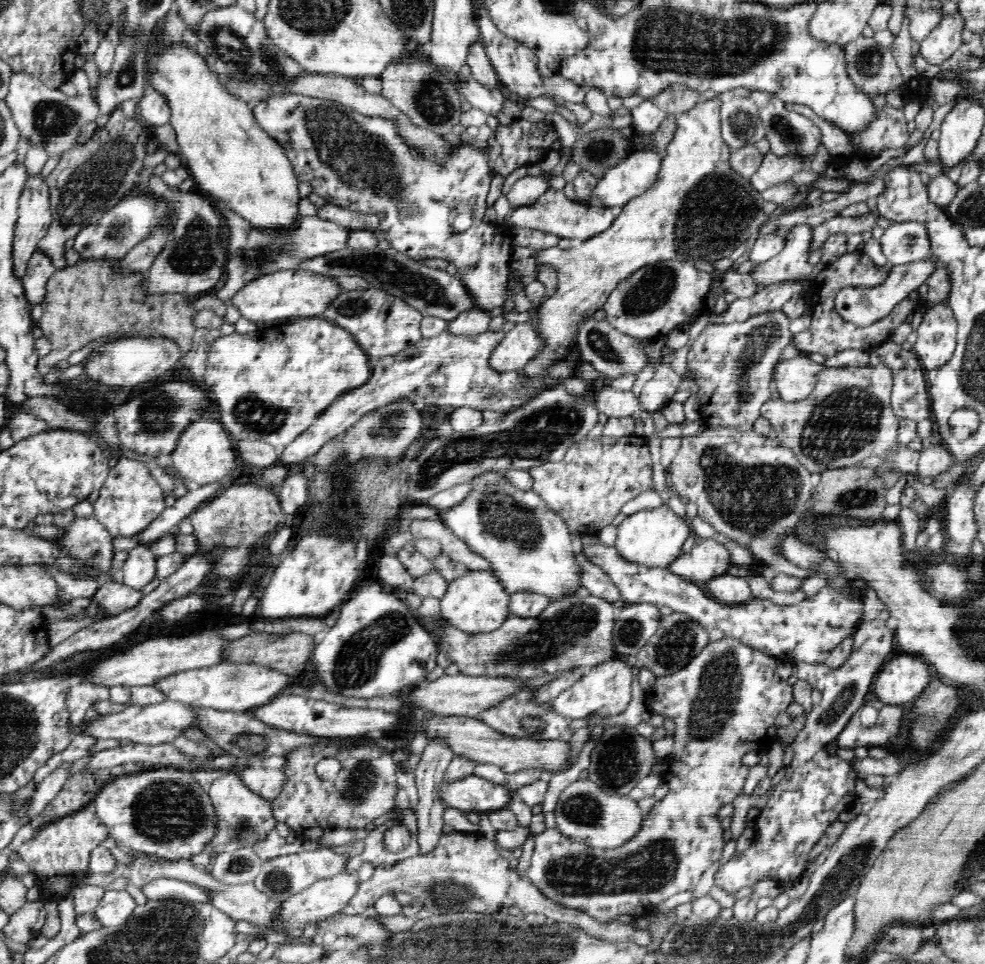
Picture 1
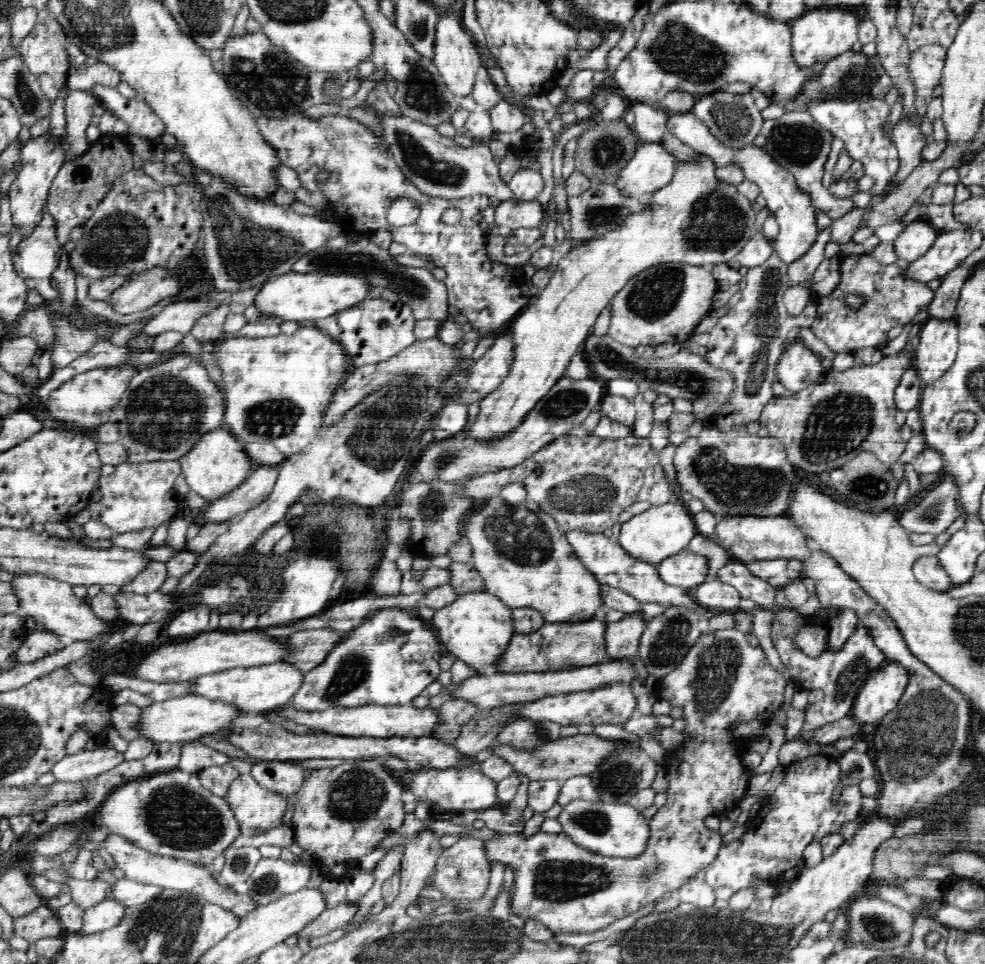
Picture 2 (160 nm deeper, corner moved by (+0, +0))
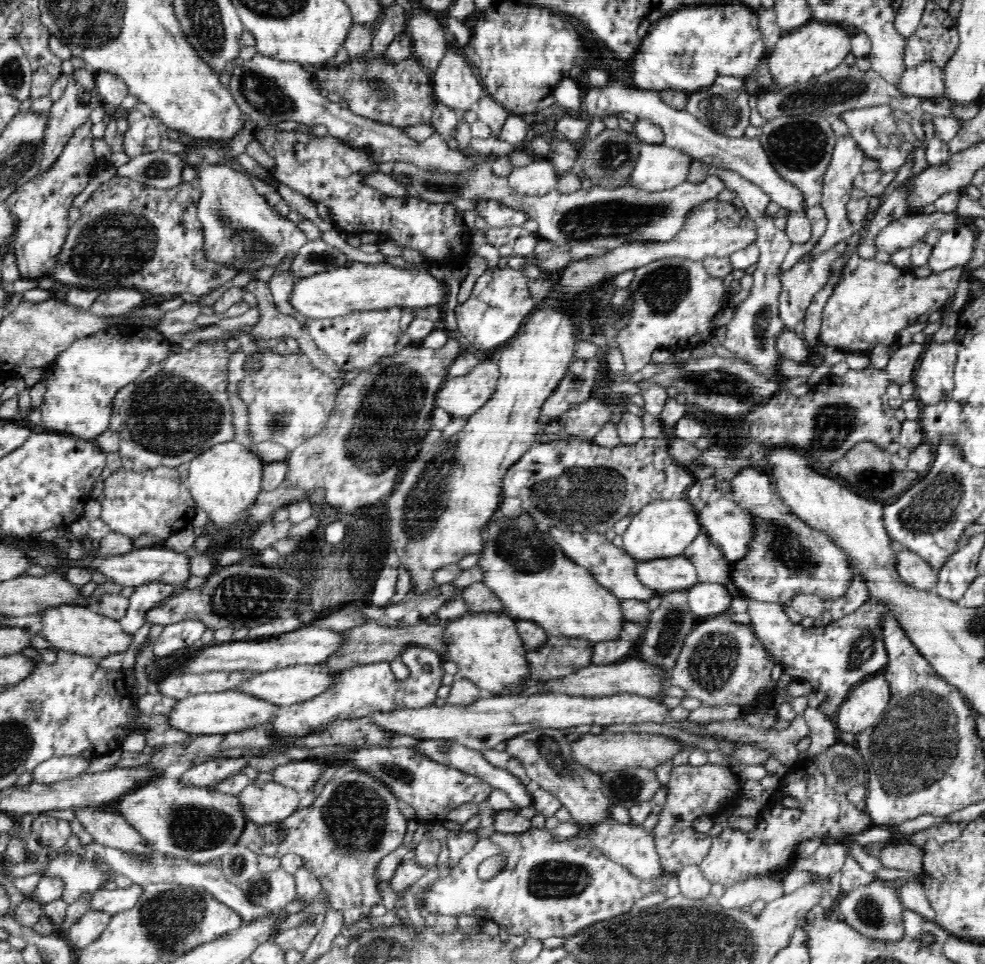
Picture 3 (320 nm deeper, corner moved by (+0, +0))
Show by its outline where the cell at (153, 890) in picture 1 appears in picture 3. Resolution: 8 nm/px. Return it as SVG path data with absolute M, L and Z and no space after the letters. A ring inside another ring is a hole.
M134 883L123 890L116 888L112 891L106 889L95 891L89 902L89 910L99 910L112 915L118 914L136 906L143 890L144 887Z

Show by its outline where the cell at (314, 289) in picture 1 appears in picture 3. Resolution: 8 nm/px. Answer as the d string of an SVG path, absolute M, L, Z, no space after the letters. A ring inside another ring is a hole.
M350 262L331 272L320 272L296 281L290 303L295 316L300 319L336 318L343 314L366 310L386 310L386 308L428 308L442 307L447 300L448 284L436 280L427 272L402 270L392 264L361 264Z

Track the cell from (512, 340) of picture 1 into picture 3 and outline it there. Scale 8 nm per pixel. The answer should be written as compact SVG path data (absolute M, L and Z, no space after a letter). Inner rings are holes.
M496 354L488 356L487 363L478 363L468 374L450 378L437 392L435 407L442 408L453 418L470 418L496 390L500 376Z

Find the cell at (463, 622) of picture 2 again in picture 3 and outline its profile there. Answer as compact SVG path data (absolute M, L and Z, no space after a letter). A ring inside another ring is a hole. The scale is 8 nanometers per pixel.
M467 612L460 619L443 622L447 657L458 666L458 675L469 679L484 694L516 696L525 690L525 681L531 676L526 661L523 641L509 614Z

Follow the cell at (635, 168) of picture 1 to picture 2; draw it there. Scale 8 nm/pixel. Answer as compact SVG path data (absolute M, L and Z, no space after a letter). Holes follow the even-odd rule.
M641 143L614 186L623 196L644 199L671 182L677 162L660 143Z

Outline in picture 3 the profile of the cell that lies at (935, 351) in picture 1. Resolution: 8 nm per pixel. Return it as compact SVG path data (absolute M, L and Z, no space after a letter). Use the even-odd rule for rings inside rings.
M931 342L920 356L913 374L915 395L921 406L935 406L954 388L957 343Z

